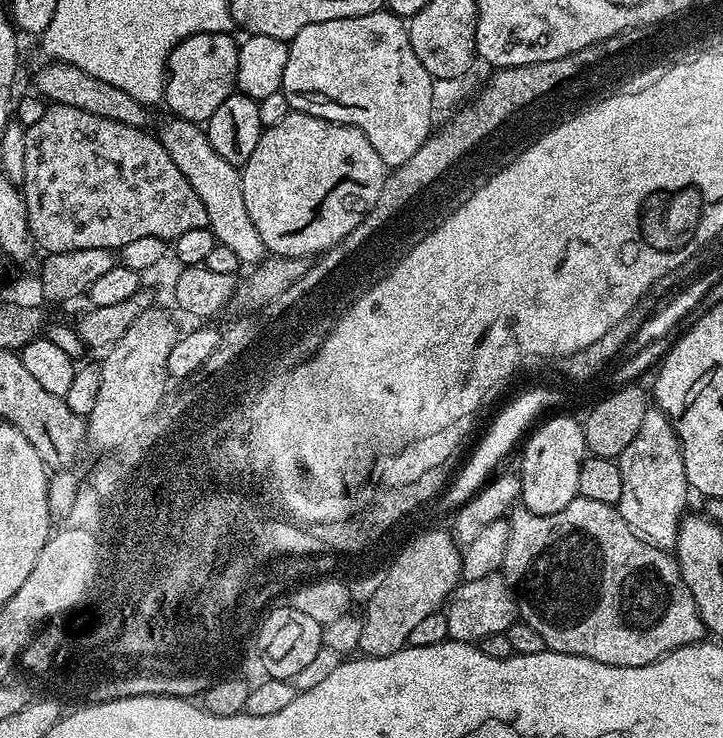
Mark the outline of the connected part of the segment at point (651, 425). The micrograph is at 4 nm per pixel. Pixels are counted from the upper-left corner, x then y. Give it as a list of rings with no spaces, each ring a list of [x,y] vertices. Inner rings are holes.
[[[650,410],[634,434],[634,442],[618,457],[622,476],[622,492],[618,503],[622,518],[647,544],[672,550],[676,547],[680,521],[686,515],[690,489],[686,466],[680,453],[680,439],[667,416],[659,410]]]

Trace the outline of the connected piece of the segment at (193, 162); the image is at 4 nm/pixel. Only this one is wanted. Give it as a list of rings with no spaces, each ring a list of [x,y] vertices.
[[[168,118],[158,131],[160,145],[174,158],[174,166],[182,170],[186,182],[194,186],[194,194],[202,198],[202,206],[206,206],[208,227],[216,236],[216,243],[229,247],[238,254],[241,265],[255,266],[265,259],[266,249],[262,238],[258,238],[258,230],[254,230],[254,222],[250,222],[250,214],[246,214],[246,201],[242,198],[242,178],[237,165],[226,162],[210,146],[207,131],[201,125],[189,120]]]

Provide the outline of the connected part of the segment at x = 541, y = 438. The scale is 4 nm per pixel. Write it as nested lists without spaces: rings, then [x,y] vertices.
[[[556,416],[527,437],[520,462],[520,502],[536,515],[552,515],[566,510],[570,502],[580,495],[579,472],[586,459],[588,447],[584,441],[584,425],[572,416]]]

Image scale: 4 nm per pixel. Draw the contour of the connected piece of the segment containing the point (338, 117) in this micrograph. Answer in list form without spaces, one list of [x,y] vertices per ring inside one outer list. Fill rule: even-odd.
[[[381,10],[362,14],[358,18],[314,22],[314,26],[298,30],[296,37],[288,44],[282,91],[293,112],[305,112],[335,124],[349,124],[362,130],[362,134],[370,138],[370,146],[378,150],[382,162],[393,169],[412,158],[433,132],[432,81],[426,66],[418,62],[414,46],[410,46],[407,23],[395,12]]]

